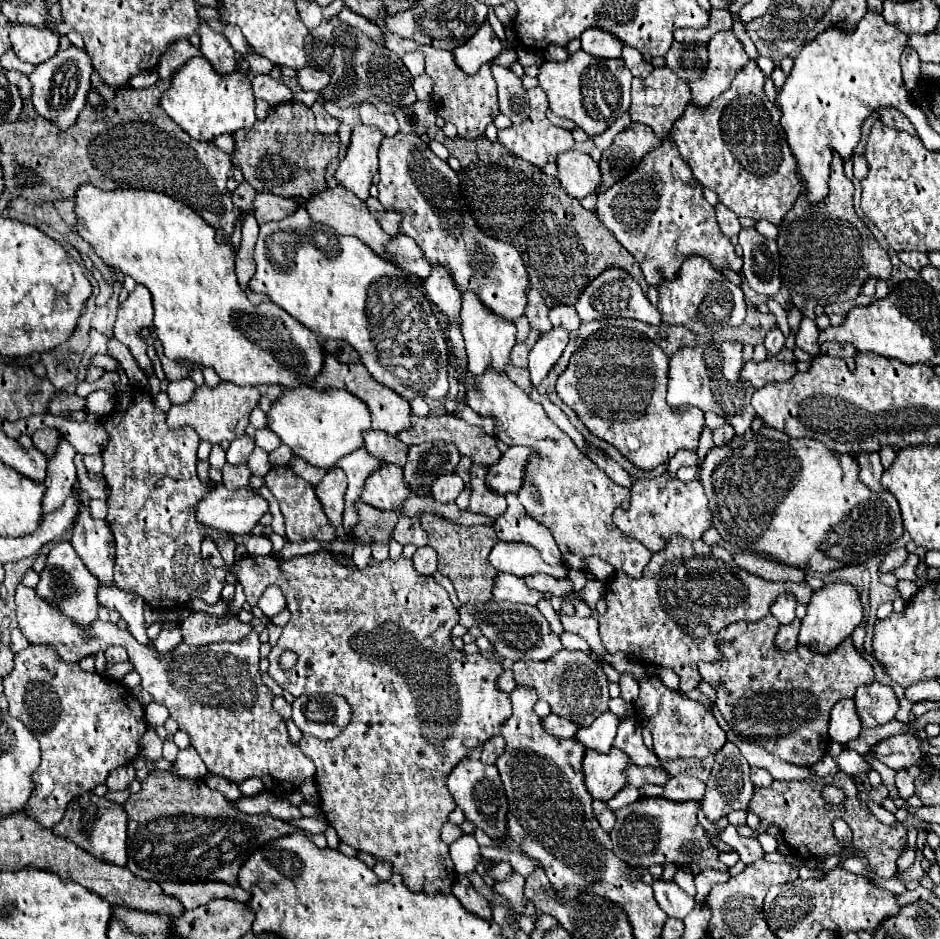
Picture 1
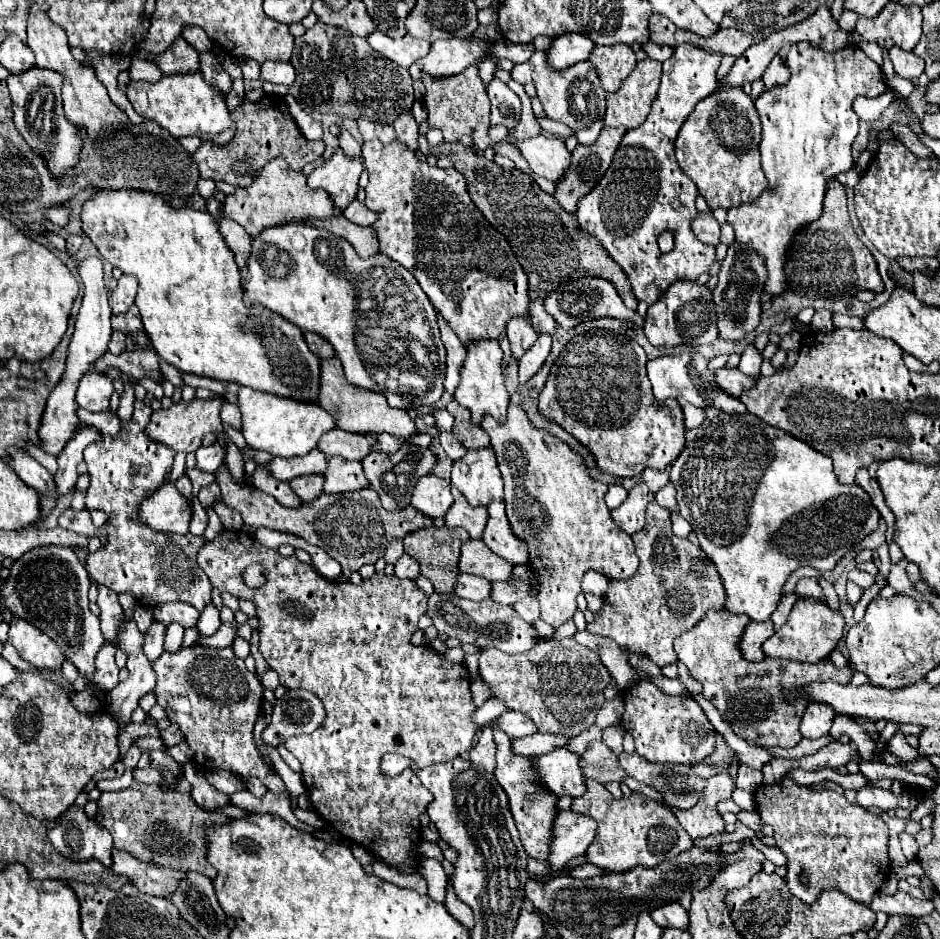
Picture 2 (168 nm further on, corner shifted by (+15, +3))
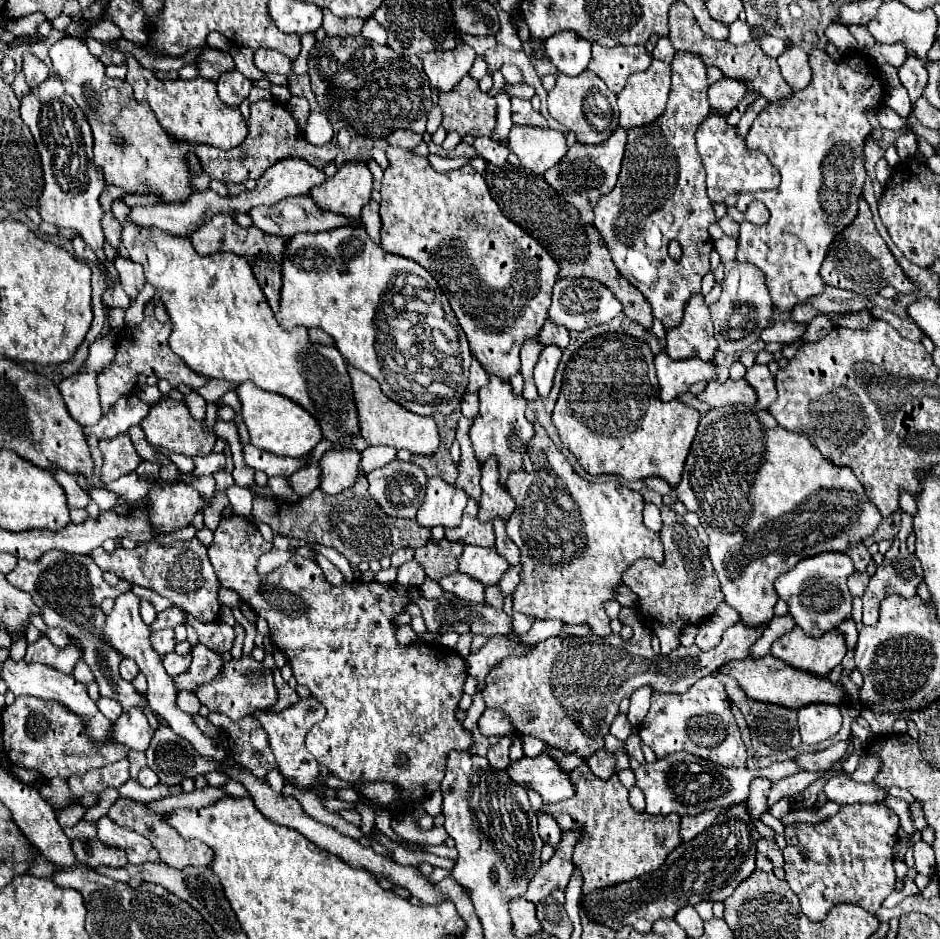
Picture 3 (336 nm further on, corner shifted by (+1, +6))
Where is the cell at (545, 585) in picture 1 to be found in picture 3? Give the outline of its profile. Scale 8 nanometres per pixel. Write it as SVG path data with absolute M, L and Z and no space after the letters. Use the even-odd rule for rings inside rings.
M491 585L491 587L487 587L487 603L493 603L493 607L495 609L503 609L503 593L501 593L501 589L497 587L497 585Z

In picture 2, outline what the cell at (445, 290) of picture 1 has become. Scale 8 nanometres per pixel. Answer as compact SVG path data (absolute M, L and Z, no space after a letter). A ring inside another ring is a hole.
M439 318L439 326L441 326L441 340L445 342L447 348L447 378L445 378L445 390L449 394L455 392L455 388L459 386L459 370L465 362L465 346L459 342L459 338L453 334L453 330L449 326L445 326L445 320Z

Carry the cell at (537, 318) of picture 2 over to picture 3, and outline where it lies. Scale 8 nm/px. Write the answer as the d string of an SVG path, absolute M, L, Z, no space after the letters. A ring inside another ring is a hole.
M545 321L543 329L539 331L539 341L543 345L559 345L561 349L565 349L569 343L569 331L563 325L557 325L553 321Z

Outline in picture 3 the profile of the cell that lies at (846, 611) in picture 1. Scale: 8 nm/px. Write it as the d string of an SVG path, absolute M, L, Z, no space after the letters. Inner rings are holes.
M797 625L771 647L773 657L815 675L827 675L841 663L845 653L845 635L839 629L831 629L821 637L811 637Z

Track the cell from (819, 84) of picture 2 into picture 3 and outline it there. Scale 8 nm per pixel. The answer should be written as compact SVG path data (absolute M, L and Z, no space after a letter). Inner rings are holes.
M811 49L807 55L813 71L809 87L789 95L787 99L781 99L779 103L769 103L759 113L745 137L747 147L755 145L759 151L767 153L771 165L781 173L781 185L777 187L777 191L739 195L737 201L737 209L741 213L745 213L747 205L755 199L763 201L771 213L765 225L753 225L749 221L741 223L737 261L753 263L765 273L773 305L779 311L791 311L795 303L805 303L809 297L815 297L823 291L825 285L819 279L819 267L835 235L843 231L843 227L847 227L847 223L851 223L851 219L855 217L857 199L861 197L863 183L867 177L863 155L865 139L871 133L867 113L869 109L879 107L885 99L885 85L871 59L859 53L847 53L841 55L839 61L835 61L821 49Z

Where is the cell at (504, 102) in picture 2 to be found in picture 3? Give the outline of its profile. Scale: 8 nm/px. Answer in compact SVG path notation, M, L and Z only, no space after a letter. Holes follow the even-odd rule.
M511 97L511 119L513 125L535 125L535 127L547 127L547 119L541 113L535 113L531 107L531 101L521 99L521 97Z

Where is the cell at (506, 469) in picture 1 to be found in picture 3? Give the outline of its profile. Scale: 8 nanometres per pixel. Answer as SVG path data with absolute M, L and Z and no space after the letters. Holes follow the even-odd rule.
M489 457L481 463L481 499L479 499L479 519L493 521L495 517L509 519L515 509L515 501L509 489L499 481L499 463L495 457Z

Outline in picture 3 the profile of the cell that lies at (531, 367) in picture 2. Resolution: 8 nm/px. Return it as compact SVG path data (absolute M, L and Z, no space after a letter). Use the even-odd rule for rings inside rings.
M547 345L541 355L539 355L539 361L535 365L535 385L537 385L537 391L539 395L547 395L549 389L551 389L551 383L553 383L553 375L555 375L555 369L559 365L559 359L561 359L561 349L557 345Z

